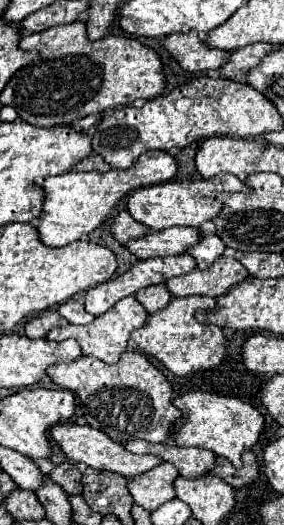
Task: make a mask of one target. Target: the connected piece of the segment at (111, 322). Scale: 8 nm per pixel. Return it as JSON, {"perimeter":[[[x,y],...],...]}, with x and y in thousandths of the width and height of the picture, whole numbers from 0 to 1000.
{"perimeter":[[[440,566],[440,570],[426,570],[398,589],[384,589],[377,596],[335,604],[327,615],[313,615],[313,619],[201,623],[201,627],[173,630],[165,646],[180,646],[180,650],[229,650],[229,646],[257,642],[257,646],[278,650],[278,657],[285,657],[285,665],[292,665],[299,676],[342,680],[342,684],[356,684],[356,688],[398,695],[398,691],[412,691],[412,688],[426,684],[426,676],[447,669],[447,653],[454,653],[461,634],[468,634],[475,627],[489,627],[489,623],[511,623],[518,604],[525,604],[525,596],[511,592],[511,585],[504,585],[475,566]]]}

